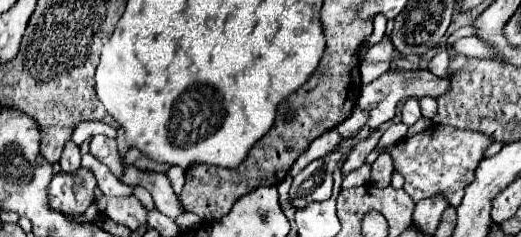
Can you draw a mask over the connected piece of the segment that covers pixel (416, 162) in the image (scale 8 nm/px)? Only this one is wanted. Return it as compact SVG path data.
M431 125L427 131L403 139L393 147L385 147L383 151L391 153L395 169L405 177L403 189L413 201L421 201L435 193L445 193L449 205L459 205L463 199L463 189L473 179L473 173L491 143L493 139L479 131Z

